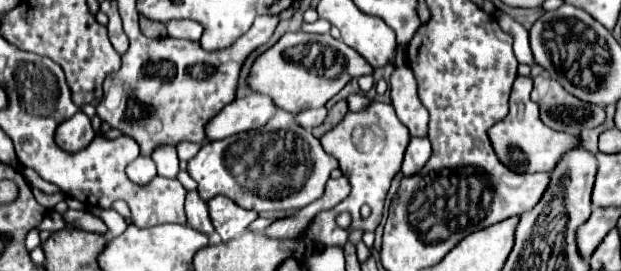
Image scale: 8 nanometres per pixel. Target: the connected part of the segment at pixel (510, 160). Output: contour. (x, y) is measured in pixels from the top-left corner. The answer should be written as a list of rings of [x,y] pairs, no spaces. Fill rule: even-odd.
[[[517,77],[509,97],[507,117],[489,129],[489,139],[499,161],[515,173],[539,173],[539,171],[547,173],[557,165],[557,161],[565,151],[569,151],[573,145],[579,143],[577,137],[553,131],[541,123],[539,107],[529,97],[531,89],[533,89],[533,83],[529,77]]]

